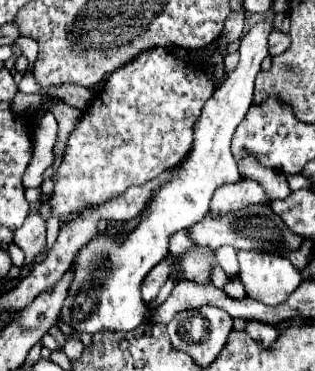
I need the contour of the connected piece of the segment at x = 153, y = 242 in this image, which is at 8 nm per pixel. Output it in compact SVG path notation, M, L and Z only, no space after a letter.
M264 19L242 37L238 67L228 73L226 81L204 105L200 119L194 123L194 143L190 153L174 167L170 181L150 195L150 203L146 203L144 211L138 215L138 225L128 233L96 233L74 259L74 279L62 307L62 319L76 331L94 335L102 329L136 329L150 313L142 301L142 281L168 255L170 237L206 217L210 199L222 183L236 183L240 179L236 161L230 153L230 139L252 105L254 79L262 59L268 55L268 35L272 29L274 23Z

